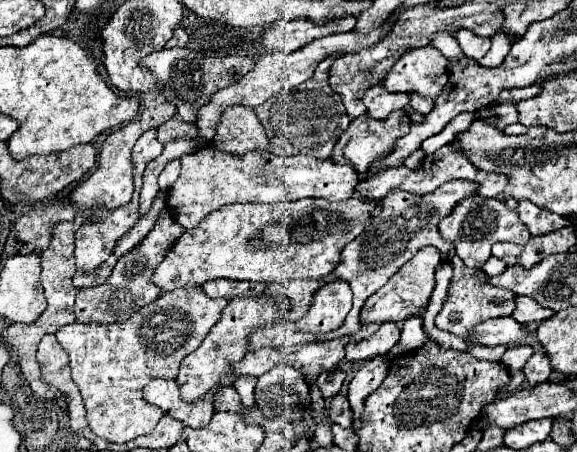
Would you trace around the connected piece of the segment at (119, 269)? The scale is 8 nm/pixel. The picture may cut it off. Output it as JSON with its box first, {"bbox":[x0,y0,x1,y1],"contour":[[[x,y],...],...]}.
{"bbox":[74,212,184,324],"contour":[[[160,212],[156,226],[150,230],[148,238],[142,242],[142,246],[138,246],[136,250],[128,252],[126,256],[118,258],[116,268],[112,270],[110,278],[94,288],[82,288],[76,296],[76,304],[74,304],[74,312],[76,312],[76,320],[82,324],[112,324],[112,322],[124,322],[126,318],[130,318],[134,312],[138,312],[142,306],[154,302],[160,296],[160,290],[150,282],[150,276],[154,272],[154,268],[162,262],[162,258],[166,256],[166,252],[170,250],[170,246],[174,246],[174,242],[182,236],[184,228],[178,226],[178,222],[174,222],[172,214],[168,212]]]}

